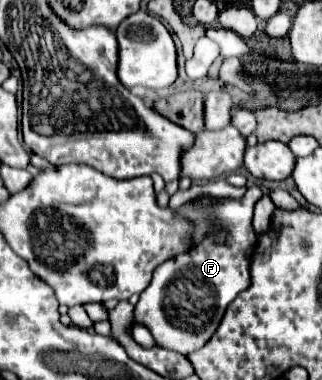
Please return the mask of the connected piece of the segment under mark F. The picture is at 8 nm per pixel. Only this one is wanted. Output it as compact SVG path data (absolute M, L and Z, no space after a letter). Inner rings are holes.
M251 186L241 200L219 200L215 206L217 228L207 234L193 252L171 258L155 268L149 288L141 292L133 310L133 324L147 326L161 348L171 348L183 356L199 350L205 340L215 334L229 302L233 302L241 290L249 288L249 256L255 242L251 218L253 206L261 196L261 188Z

